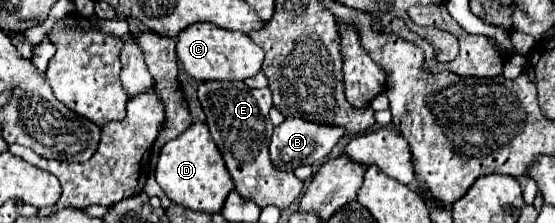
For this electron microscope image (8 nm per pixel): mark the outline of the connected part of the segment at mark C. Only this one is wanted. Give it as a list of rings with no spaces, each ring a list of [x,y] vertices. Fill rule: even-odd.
[[[196,23],[186,27],[178,35],[176,55],[178,61],[184,65],[186,73],[198,81],[248,79],[260,71],[264,61],[264,51],[248,35],[226,31],[212,23]]]

